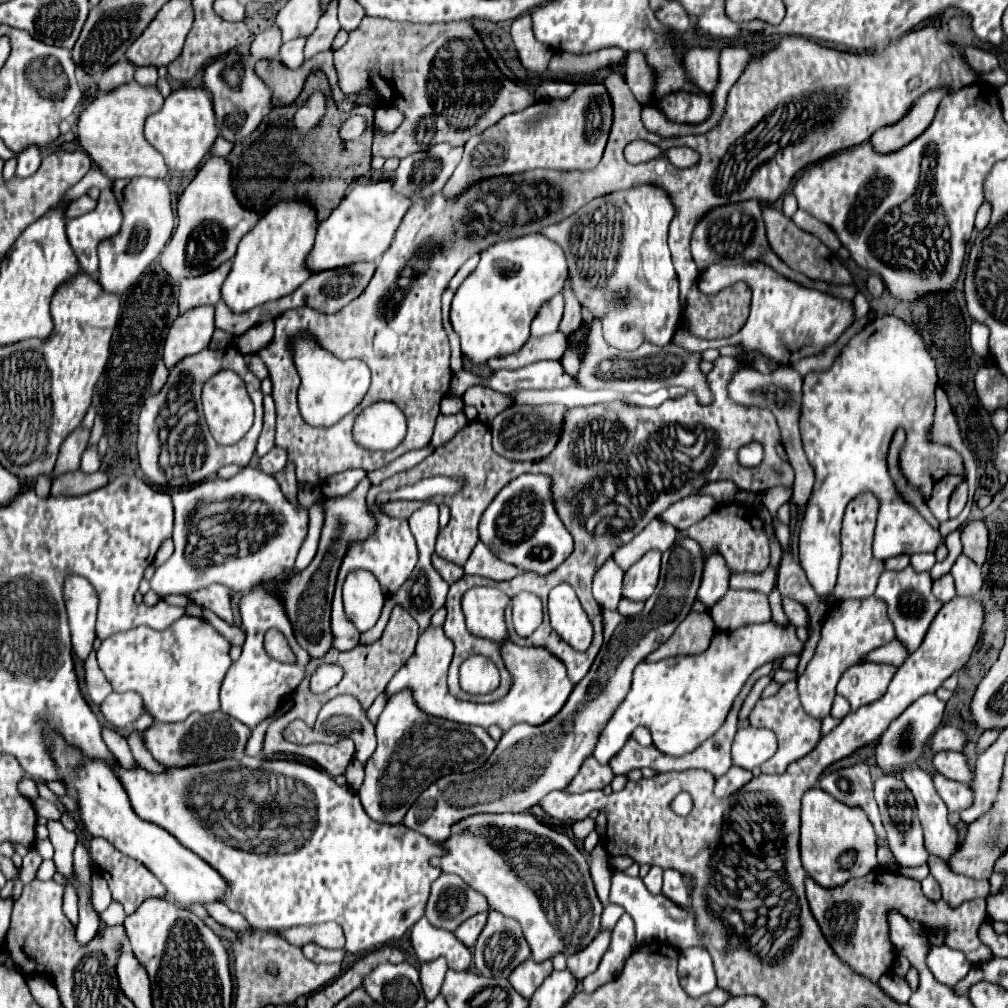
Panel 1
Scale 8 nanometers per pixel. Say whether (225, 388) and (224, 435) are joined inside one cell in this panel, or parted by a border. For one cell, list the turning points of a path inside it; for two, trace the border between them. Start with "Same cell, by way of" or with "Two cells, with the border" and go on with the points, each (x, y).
Same cell, by way of (230, 392), (230, 433)

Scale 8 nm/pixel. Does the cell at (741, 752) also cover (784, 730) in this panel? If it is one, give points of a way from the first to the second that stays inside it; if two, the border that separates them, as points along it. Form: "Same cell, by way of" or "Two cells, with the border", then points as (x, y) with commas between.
Two cells, with the border (750, 725), (755, 728), (768, 728), (772, 730), (777, 739), (778, 748), (775, 755), (769, 758), (760, 768)

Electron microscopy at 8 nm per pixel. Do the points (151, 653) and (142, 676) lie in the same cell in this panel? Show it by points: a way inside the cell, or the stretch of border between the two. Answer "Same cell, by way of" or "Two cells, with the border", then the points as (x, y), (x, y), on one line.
Same cell, by way of (143, 665)

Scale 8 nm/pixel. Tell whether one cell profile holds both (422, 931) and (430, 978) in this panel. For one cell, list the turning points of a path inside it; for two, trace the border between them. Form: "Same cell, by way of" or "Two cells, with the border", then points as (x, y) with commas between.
Two cells, with the border (419, 963), (432, 962), (433, 960), (437, 960), (437, 958), (443, 957), (447, 961), (448, 969)

